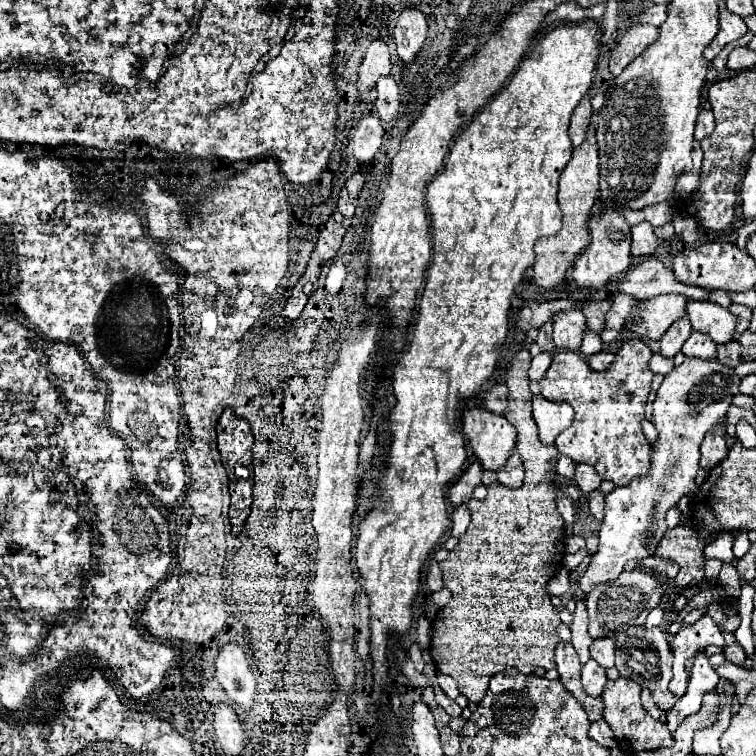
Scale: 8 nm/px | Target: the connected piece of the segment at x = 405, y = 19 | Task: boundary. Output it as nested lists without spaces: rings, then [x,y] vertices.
[[[413,7],[405,9],[397,19],[397,27],[393,31],[393,37],[397,43],[397,55],[401,57],[401,61],[411,63],[427,41],[425,15]]]

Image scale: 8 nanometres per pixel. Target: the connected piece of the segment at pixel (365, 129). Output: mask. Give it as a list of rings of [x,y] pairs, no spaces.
[[[367,115],[359,121],[355,135],[353,135],[353,153],[359,163],[371,163],[373,155],[381,147],[383,127],[377,115]]]

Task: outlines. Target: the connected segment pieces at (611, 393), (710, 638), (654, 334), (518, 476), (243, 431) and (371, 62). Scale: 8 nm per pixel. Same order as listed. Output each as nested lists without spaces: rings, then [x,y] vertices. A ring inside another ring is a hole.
[[[631,339],[623,343],[609,371],[597,373],[591,371],[587,361],[579,357],[575,351],[557,351],[557,355],[553,355],[553,363],[547,375],[541,379],[543,397],[565,397],[565,401],[571,403],[571,407],[575,409],[573,425],[555,439],[559,453],[571,457],[577,463],[587,463],[595,467],[595,471],[603,479],[611,479],[615,485],[627,485],[631,483],[631,479],[647,475],[651,465],[651,445],[647,443],[641,431],[641,423],[645,419],[645,401],[651,391],[651,379],[653,379],[653,373],[649,369],[651,355],[653,355],[651,349],[641,339]]]
[[[703,615],[689,627],[683,627],[675,637],[671,637],[671,655],[673,655],[673,681],[669,683],[671,693],[683,695],[687,691],[687,661],[693,661],[697,653],[701,653],[707,645],[725,645],[725,639],[711,619],[711,615]]]
[[[675,293],[643,301],[631,311],[627,319],[627,329],[635,331],[641,337],[657,341],[677,319],[685,317],[687,301],[689,299],[685,295]]]
[[[515,451],[515,453],[509,457],[507,467],[497,473],[497,481],[499,481],[501,485],[505,485],[505,487],[517,489],[517,487],[523,485],[523,473],[525,473],[525,469],[523,469],[523,459],[521,459],[521,455]]]
[[[225,409],[217,423],[217,441],[221,461],[228,469],[230,479],[234,477],[233,470],[236,464],[247,466],[249,469],[253,433],[245,419],[239,419],[233,415],[231,409]]]
[[[373,41],[363,57],[363,63],[359,67],[359,79],[357,79],[357,89],[359,89],[359,99],[363,103],[373,103],[377,99],[375,83],[379,77],[387,77],[391,71],[389,63],[389,49],[381,41]]]

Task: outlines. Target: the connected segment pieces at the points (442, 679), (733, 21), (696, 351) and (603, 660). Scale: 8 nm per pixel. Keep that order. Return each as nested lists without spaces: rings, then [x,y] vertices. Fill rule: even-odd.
[[[437,675],[437,681],[439,681],[439,687],[451,697],[451,699],[457,699],[459,697],[459,689],[457,689],[457,683],[449,677],[449,675]]]
[[[721,7],[719,9],[719,33],[709,43],[709,47],[705,49],[705,53],[703,53],[705,59],[713,59],[727,43],[731,43],[735,39],[741,39],[745,33],[747,33],[747,25],[743,23],[743,19],[733,15],[725,7]]]
[[[693,331],[689,339],[683,345],[683,355],[685,357],[703,357],[703,359],[715,359],[717,355],[717,345],[709,335],[703,335],[701,331]]]
[[[595,639],[591,645],[591,657],[605,669],[615,665],[615,641],[613,639]]]

